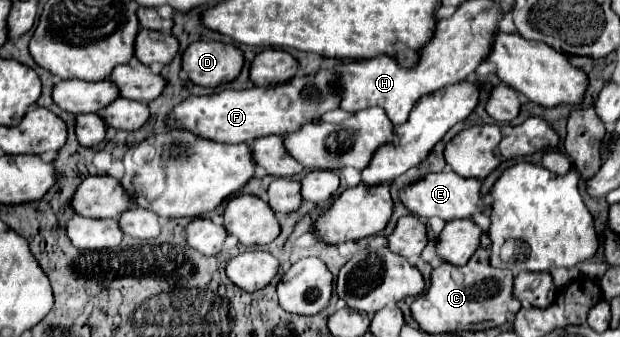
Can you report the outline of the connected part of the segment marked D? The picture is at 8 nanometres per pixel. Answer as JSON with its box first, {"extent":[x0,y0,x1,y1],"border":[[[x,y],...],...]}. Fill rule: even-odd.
{"extent":[182,41,244,87],"border":[[[196,41],[182,57],[182,69],[200,87],[218,87],[234,81],[244,67],[242,51],[232,43]]]}

